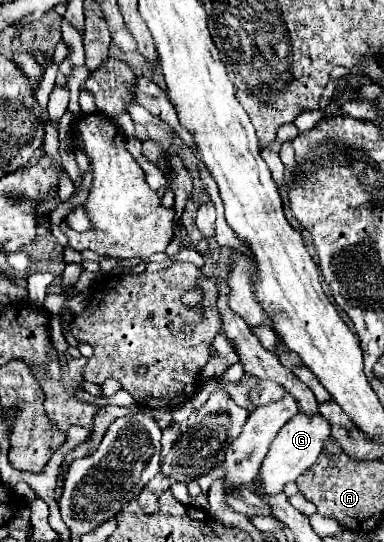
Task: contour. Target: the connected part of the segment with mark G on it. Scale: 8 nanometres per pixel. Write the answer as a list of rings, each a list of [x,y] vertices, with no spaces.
[[[296,414],[292,420],[288,420],[280,428],[278,436],[272,440],[270,450],[268,450],[268,454],[266,454],[262,466],[260,466],[258,480],[254,482],[254,488],[262,490],[264,494],[278,494],[278,492],[282,492],[286,482],[296,480],[302,472],[306,472],[316,462],[316,458],[320,456],[328,436],[330,436],[330,426],[328,426],[328,422],[320,414],[316,414],[316,416]]]

